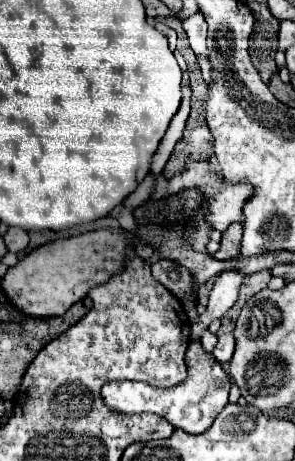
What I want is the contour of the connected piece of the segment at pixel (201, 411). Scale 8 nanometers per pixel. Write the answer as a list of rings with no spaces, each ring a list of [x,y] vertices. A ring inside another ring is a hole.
[[[199,339],[191,341],[185,357],[187,357],[189,377],[183,383],[171,389],[155,389],[141,381],[111,381],[103,387],[103,401],[117,413],[157,413],[165,417],[173,427],[183,429],[187,433],[207,431],[213,419],[227,405],[231,379],[221,369],[221,363],[203,349]]]

